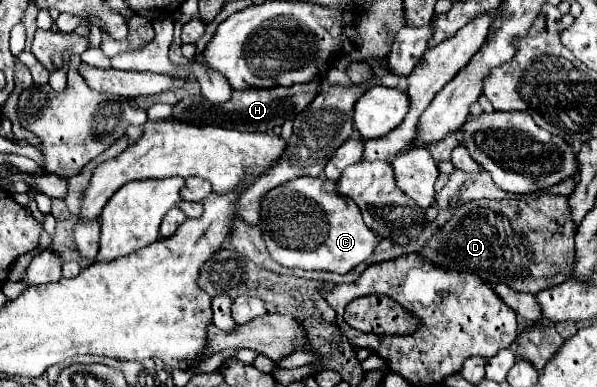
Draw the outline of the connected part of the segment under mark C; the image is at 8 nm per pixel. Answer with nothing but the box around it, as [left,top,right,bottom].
[259,177,381,273]

